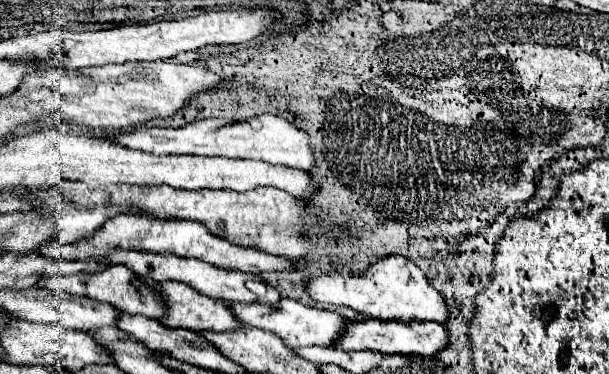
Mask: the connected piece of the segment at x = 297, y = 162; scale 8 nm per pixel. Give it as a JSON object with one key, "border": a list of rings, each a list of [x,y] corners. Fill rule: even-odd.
{"border":[[[260,115],[248,121],[204,119],[188,123],[180,129],[136,127],[126,133],[108,135],[108,139],[114,139],[116,143],[126,145],[130,149],[140,149],[156,155],[208,155],[208,157],[232,157],[232,159],[258,159],[272,165],[286,165],[304,171],[312,171],[316,165],[308,133],[278,115]]]}

